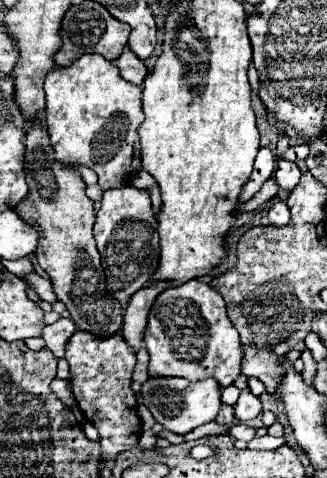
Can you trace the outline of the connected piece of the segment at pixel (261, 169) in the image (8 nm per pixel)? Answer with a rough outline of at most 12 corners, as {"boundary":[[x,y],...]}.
{"boundary":[[261,147],[239,203],[249,201],[275,169],[275,155]]}

